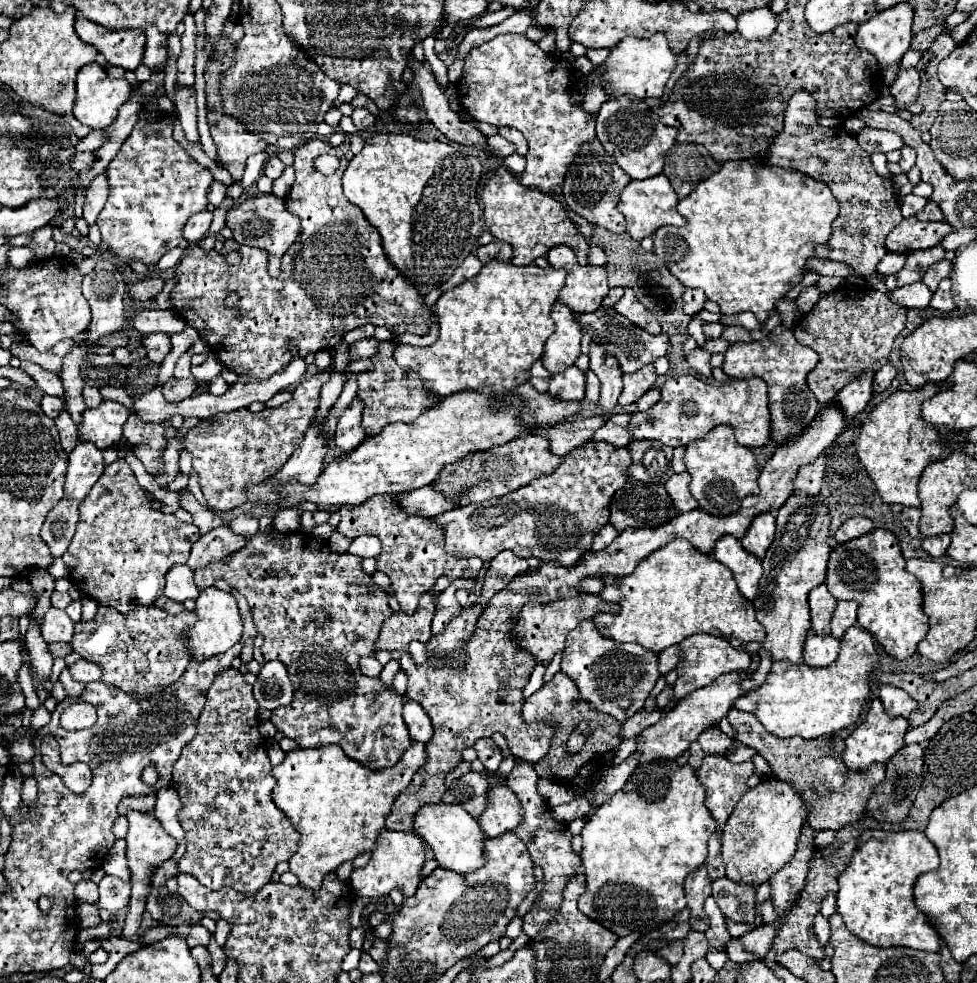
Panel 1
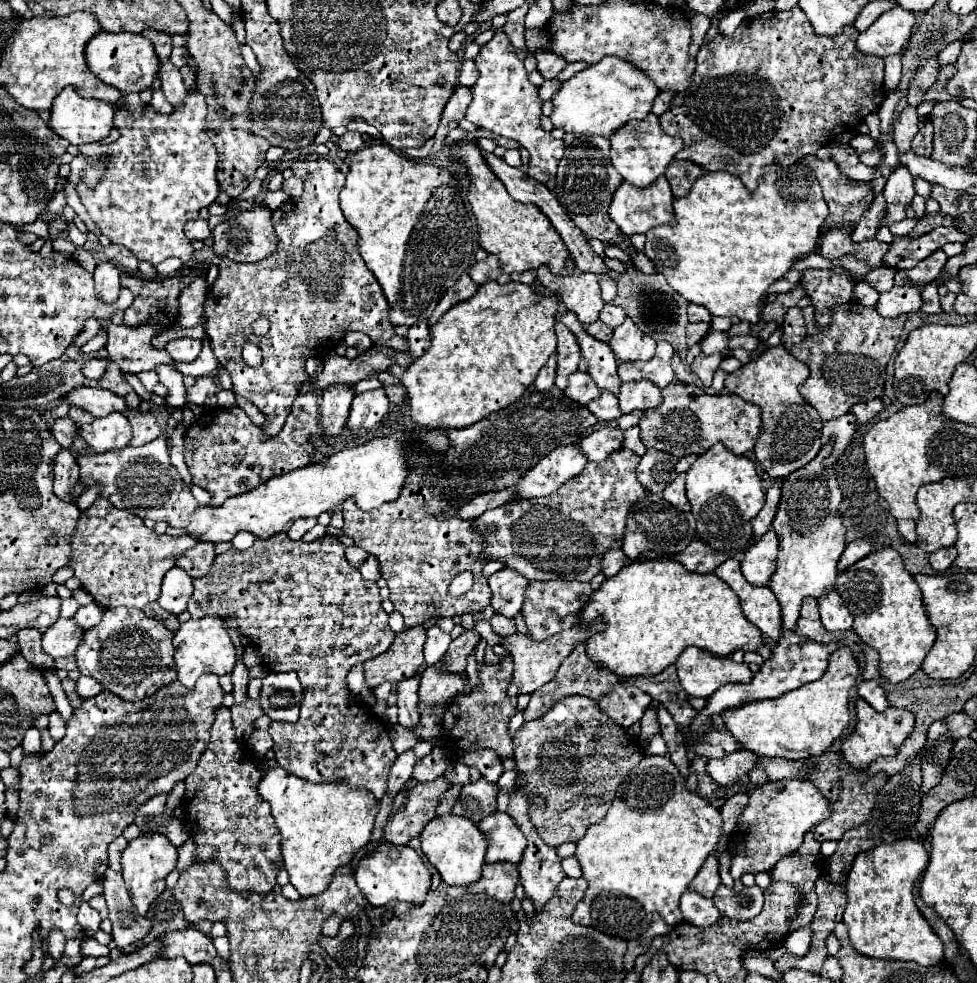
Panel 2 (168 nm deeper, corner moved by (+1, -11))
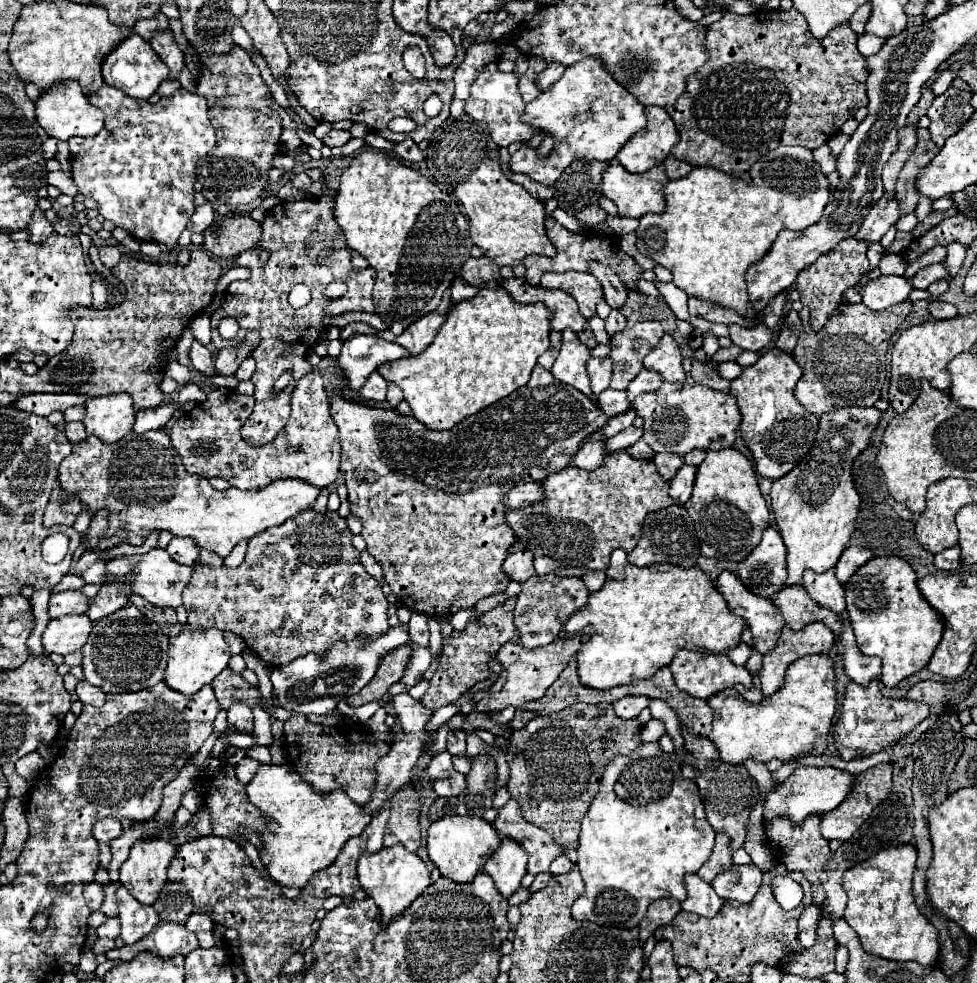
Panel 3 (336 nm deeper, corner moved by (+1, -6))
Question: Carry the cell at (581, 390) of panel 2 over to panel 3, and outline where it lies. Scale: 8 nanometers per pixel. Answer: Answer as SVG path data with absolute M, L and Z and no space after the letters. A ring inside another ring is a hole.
M589 359L587 361L587 373L591 379L591 389L595 395L605 391L611 381L611 361L609 359Z

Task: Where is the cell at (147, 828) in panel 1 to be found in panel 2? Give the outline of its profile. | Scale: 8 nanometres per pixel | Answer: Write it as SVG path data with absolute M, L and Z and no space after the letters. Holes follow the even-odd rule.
M153 834L149 838L139 836L125 848L121 856L121 866L123 866L121 874L125 878L131 900L141 916L147 914L151 902L165 890L165 878L175 868L175 864L177 864L177 848L167 838L161 838L161 834Z

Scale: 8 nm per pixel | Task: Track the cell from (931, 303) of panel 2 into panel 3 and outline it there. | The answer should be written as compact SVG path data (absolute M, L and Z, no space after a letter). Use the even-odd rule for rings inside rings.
M933 301L933 303L935 303L935 307L937 307L937 311L931 311L931 315L933 315L935 319L949 319L949 317L955 317L955 315L957 315L957 311L955 311L953 305L941 303L941 301Z

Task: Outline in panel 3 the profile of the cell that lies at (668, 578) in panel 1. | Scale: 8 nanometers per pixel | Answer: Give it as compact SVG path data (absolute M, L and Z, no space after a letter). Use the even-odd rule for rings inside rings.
M629 563L625 579L607 579L599 591L589 595L587 605L569 617L558 637L581 631L591 635L577 653L579 679L587 687L609 689L655 675L679 649L729 651L741 643L745 629L745 621L729 613L715 581L699 567L685 569L669 563L637 567Z

